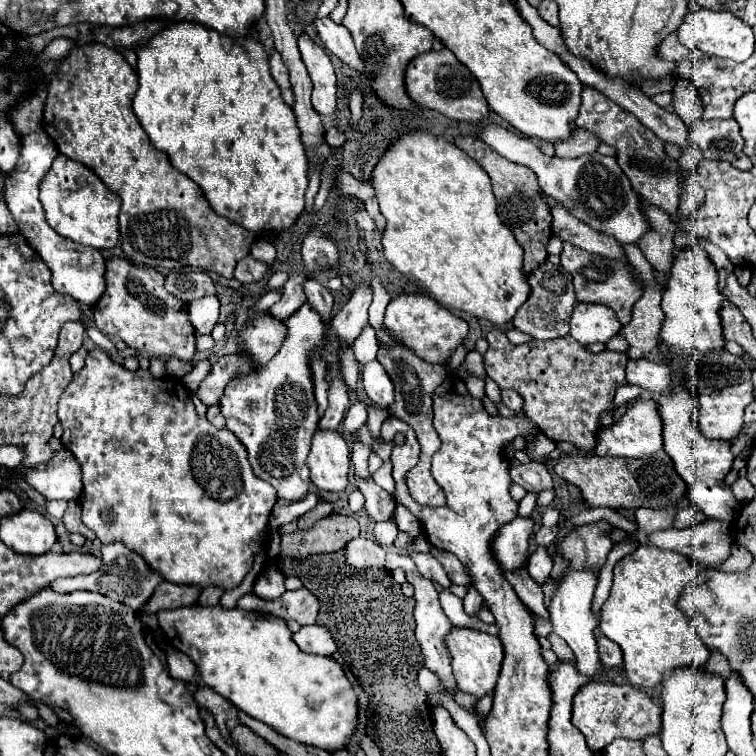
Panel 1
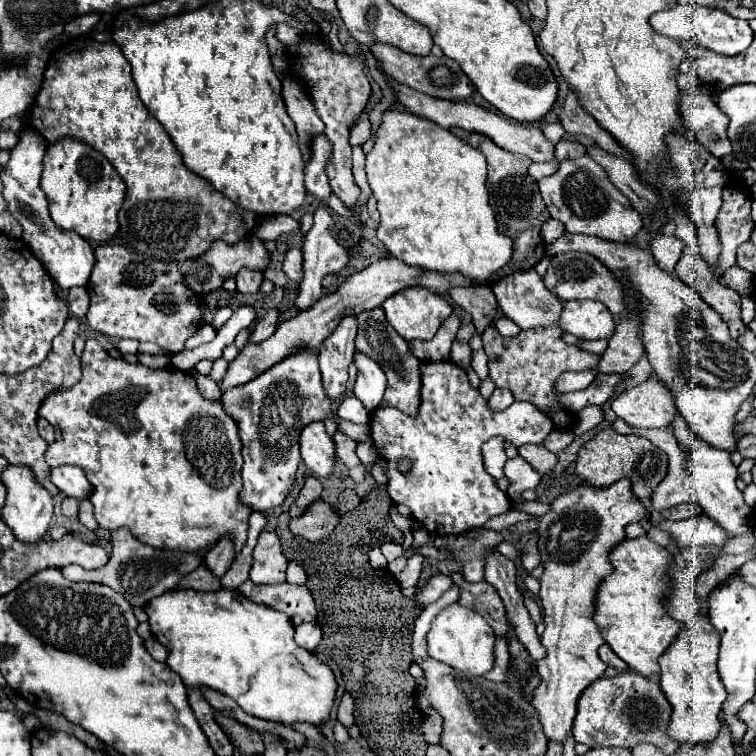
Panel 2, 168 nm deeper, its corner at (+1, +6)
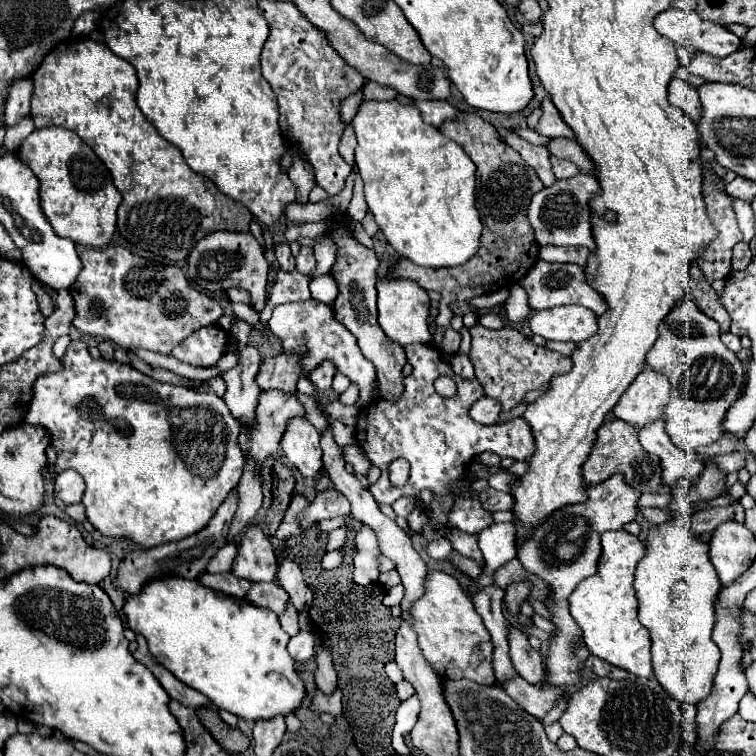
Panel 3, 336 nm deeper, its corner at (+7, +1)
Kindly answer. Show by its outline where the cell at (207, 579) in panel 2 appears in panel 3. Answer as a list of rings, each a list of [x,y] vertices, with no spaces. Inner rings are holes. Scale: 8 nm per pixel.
[[[204,573],[198,577],[198,581],[208,587],[208,589],[214,589],[214,591],[220,591],[220,593],[226,593],[230,597],[244,597],[248,587],[252,583],[248,583],[246,579],[238,579],[236,575],[232,573],[226,573],[226,575],[212,575],[212,573]]]

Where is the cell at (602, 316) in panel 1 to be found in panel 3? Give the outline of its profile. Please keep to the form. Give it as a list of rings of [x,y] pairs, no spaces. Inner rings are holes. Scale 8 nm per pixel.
[[[580,305],[552,307],[532,313],[530,329],[548,341],[574,341],[590,339],[598,331],[598,317]]]

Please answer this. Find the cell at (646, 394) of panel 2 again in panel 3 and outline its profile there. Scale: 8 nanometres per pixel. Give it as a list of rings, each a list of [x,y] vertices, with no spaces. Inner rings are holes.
[[[646,367],[620,397],[618,405],[614,407],[614,415],[640,429],[648,423],[654,423],[656,419],[662,419],[668,405],[668,397],[668,379]]]

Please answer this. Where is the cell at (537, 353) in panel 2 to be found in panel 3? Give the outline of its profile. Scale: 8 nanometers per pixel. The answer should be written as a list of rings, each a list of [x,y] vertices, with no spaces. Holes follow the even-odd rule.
[[[478,323],[470,329],[470,335],[472,335],[470,361],[474,365],[476,379],[480,381],[488,397],[494,397],[502,403],[504,411],[514,409],[528,391],[544,387],[544,379],[552,379],[554,375],[562,375],[572,369],[570,357],[532,343],[532,339],[522,335],[518,329],[504,327],[500,331],[492,331]]]

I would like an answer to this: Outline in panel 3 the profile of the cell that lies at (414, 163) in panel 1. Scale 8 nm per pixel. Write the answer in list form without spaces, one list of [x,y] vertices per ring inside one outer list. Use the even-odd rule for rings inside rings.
[[[366,101],[358,107],[358,113],[352,121],[354,131],[356,131],[356,165],[360,169],[360,177],[364,181],[364,195],[366,195],[366,203],[368,209],[374,213],[374,219],[380,227],[380,231],[384,233],[386,241],[394,247],[394,251],[398,255],[402,255],[404,259],[410,259],[416,265],[426,265],[426,267],[456,267],[466,263],[470,257],[474,257],[480,249],[480,235],[482,235],[482,223],[480,223],[480,215],[476,211],[476,197],[474,197],[474,189],[476,189],[476,165],[472,163],[472,159],[464,153],[464,149],[460,145],[456,145],[452,139],[444,137],[436,127],[428,125],[422,117],[420,111],[414,105],[400,105],[398,101]]]

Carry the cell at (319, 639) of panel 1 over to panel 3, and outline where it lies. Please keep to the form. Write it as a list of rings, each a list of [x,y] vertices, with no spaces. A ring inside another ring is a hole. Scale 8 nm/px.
[[[300,631],[298,635],[290,637],[288,641],[288,653],[294,661],[308,661],[314,657],[314,643],[316,637],[312,631]]]

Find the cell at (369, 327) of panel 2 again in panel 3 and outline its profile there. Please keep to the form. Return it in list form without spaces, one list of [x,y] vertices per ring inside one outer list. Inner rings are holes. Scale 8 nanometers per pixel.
[[[334,225],[334,229],[328,231],[336,245],[338,245],[338,255],[336,255],[336,263],[332,265],[332,277],[338,283],[340,295],[336,297],[336,319],[358,339],[358,347],[362,351],[362,355],[374,363],[376,367],[376,375],[378,375],[378,389],[380,389],[380,399],[388,399],[388,401],[396,401],[404,389],[404,375],[402,375],[402,367],[406,365],[406,355],[404,355],[404,347],[400,347],[398,343],[394,343],[392,339],[388,339],[382,331],[382,327],[378,325],[378,309],[376,309],[376,269],[378,269],[378,259],[376,253],[364,245],[360,245],[348,229]]]

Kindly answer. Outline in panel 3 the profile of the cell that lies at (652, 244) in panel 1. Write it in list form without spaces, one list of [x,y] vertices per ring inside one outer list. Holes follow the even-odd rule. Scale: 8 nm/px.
[[[552,139],[548,145],[548,151],[560,159],[568,159],[576,163],[582,173],[594,171],[594,163],[588,159],[588,153],[572,139]]]

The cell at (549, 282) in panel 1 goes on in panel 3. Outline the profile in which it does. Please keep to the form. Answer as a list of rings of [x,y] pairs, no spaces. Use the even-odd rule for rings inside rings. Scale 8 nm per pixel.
[[[518,283],[510,287],[510,295],[504,303],[504,311],[506,311],[506,317],[510,323],[522,323],[530,317],[532,309],[528,305],[528,295]]]

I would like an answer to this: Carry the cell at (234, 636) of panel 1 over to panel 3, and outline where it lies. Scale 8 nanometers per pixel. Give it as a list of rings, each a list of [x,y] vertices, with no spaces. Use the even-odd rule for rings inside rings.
[[[160,579],[148,583],[140,595],[128,597],[124,605],[128,627],[142,633],[154,659],[164,665],[176,679],[204,693],[218,709],[226,709],[240,719],[260,721],[276,715],[290,715],[306,701],[306,687],[294,667],[294,659],[286,651],[290,635],[280,627],[278,615],[254,607],[244,599],[220,595],[202,587],[196,579]]]

